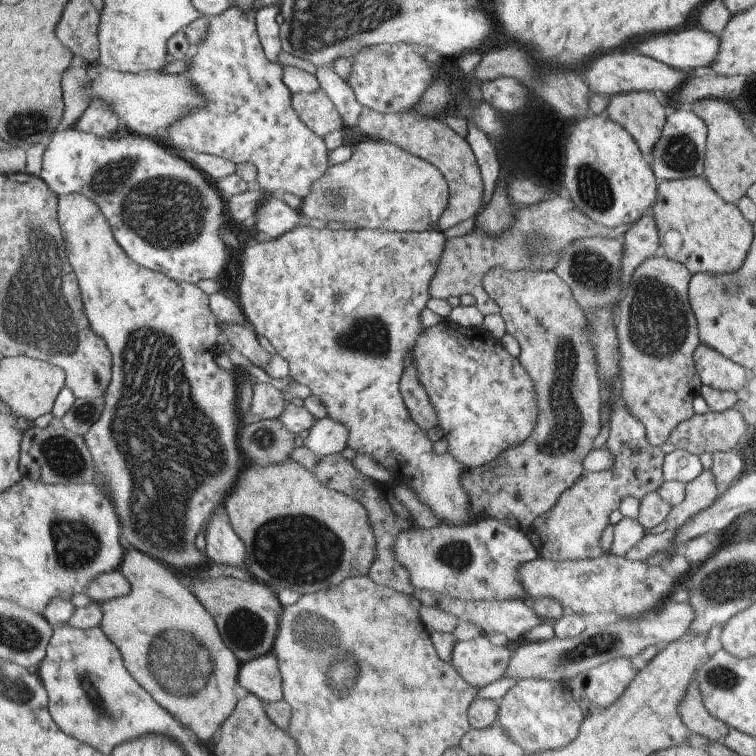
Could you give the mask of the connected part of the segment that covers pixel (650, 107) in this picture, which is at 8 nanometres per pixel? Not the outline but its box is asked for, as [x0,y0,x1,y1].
[606,92,665,156]

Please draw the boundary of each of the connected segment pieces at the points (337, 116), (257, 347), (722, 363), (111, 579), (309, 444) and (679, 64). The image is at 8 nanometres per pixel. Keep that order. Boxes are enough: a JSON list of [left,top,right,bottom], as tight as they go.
[[292,91,344,137],[219,322,271,369],[693,344,745,392],[84,569,131,604],[304,416,349,457],[635,28,719,72]]

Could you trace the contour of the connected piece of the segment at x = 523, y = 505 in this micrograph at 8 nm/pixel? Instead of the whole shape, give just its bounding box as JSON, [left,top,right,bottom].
[461,265,603,532]

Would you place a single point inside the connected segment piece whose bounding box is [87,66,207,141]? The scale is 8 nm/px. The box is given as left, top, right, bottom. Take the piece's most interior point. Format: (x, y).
(149, 104)

